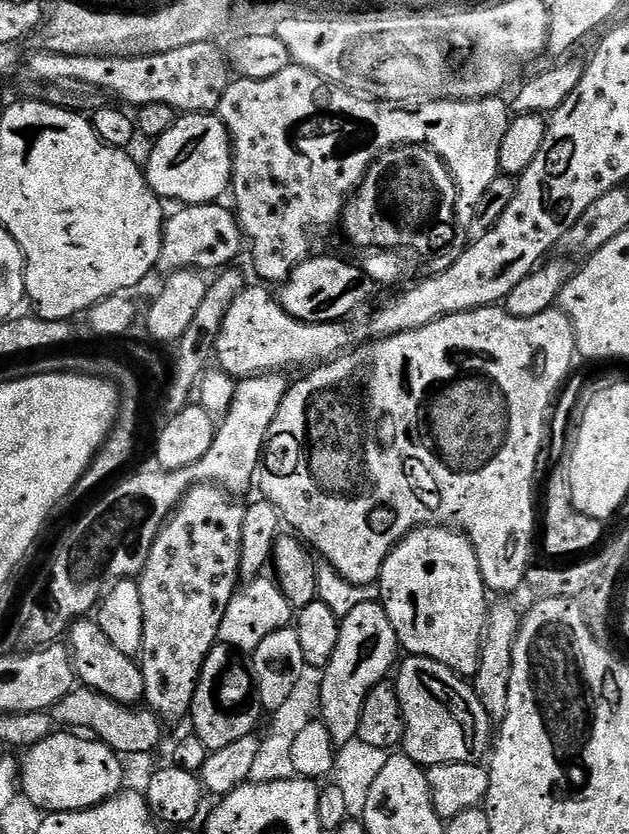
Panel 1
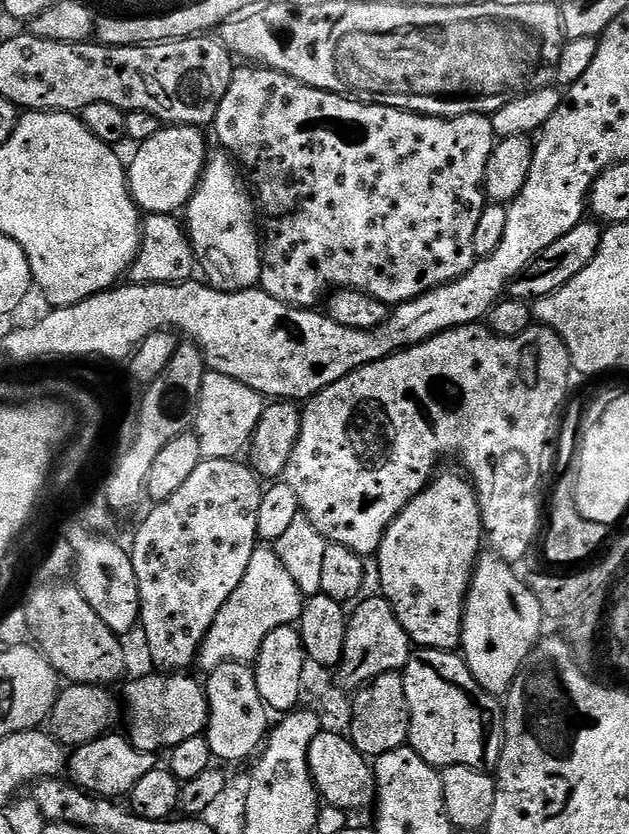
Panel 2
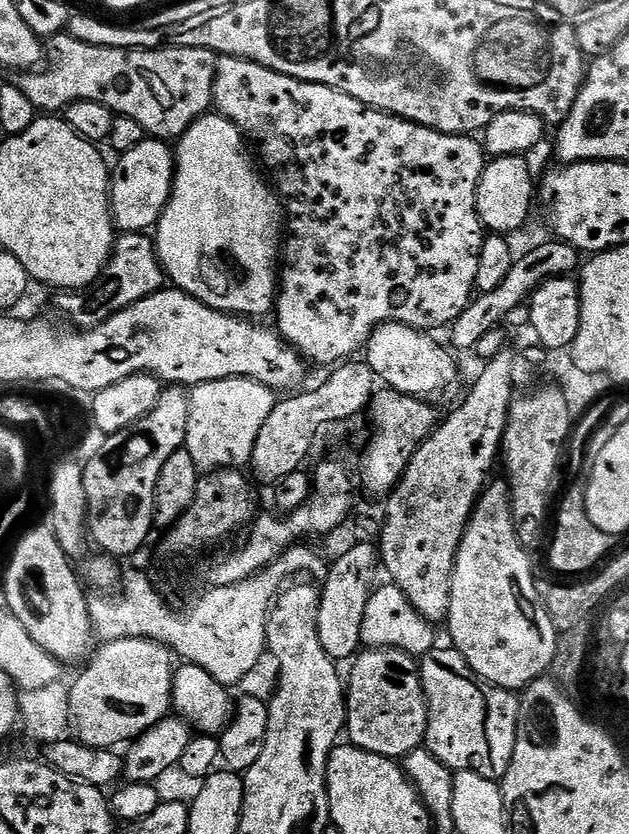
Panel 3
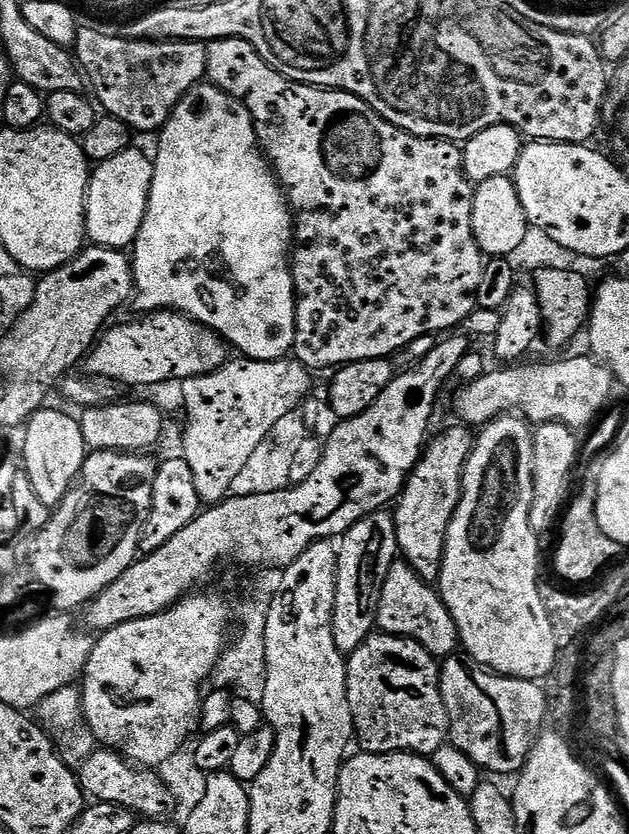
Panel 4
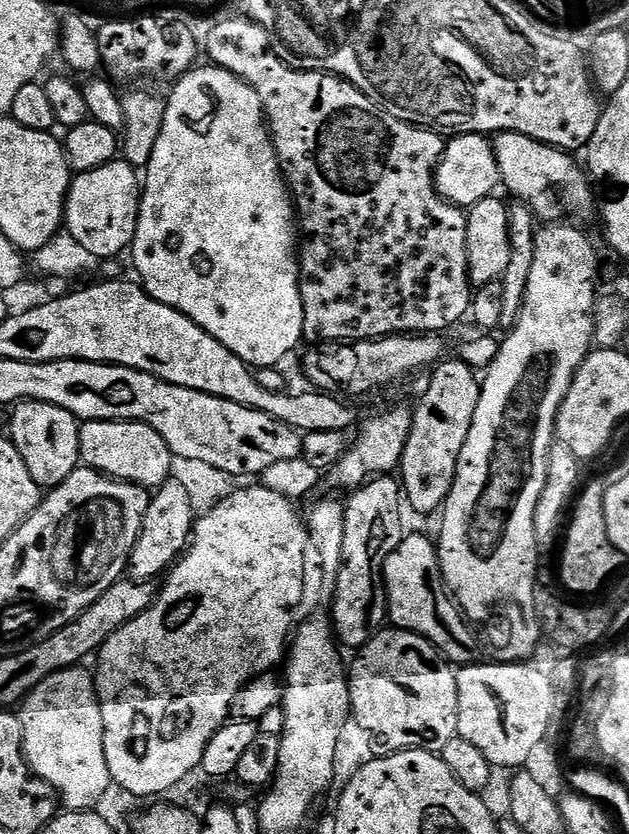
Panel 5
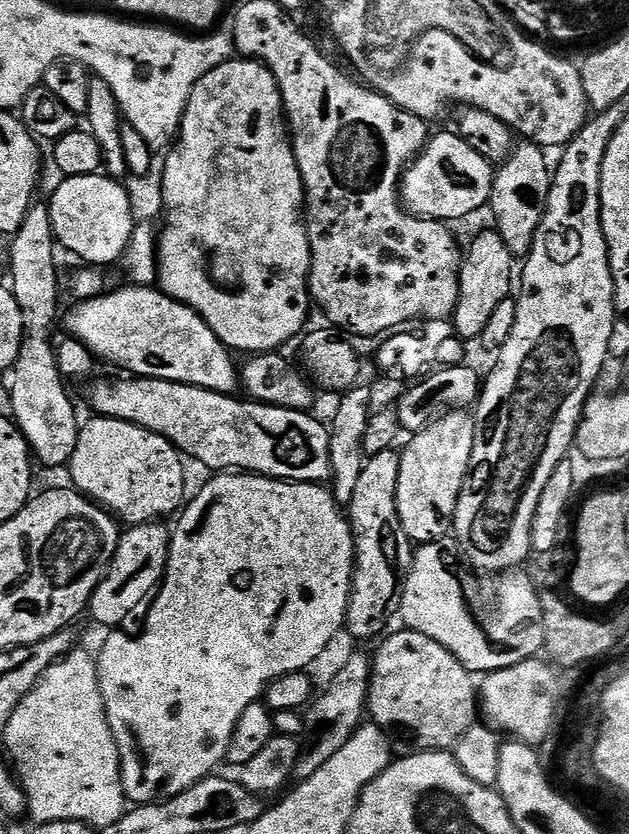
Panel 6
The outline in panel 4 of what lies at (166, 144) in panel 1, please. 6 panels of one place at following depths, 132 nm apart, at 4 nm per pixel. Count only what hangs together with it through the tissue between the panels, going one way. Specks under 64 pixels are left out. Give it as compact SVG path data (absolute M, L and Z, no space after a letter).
M129 146L122 154L114 154L114 158L106 158L106 162L91 169L84 199L84 230L87 239L97 248L131 249L146 218L154 178L153 157L136 147Z

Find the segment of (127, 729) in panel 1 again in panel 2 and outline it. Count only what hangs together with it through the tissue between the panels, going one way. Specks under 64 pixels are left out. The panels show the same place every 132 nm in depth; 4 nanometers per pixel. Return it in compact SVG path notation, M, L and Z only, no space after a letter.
M172 670L167 674L156 674L160 676L144 676L141 680L136 680L128 688L128 720L132 723L132 732L130 731L130 736L133 741L139 747L143 748L144 751L153 754L159 753L159 748L164 748L164 750L170 750L174 746L178 746L178 742L186 742L186 738L194 738L195 736L205 735L208 726L208 694L203 683L200 684L195 680L194 677L188 676L192 674L185 674L180 670Z

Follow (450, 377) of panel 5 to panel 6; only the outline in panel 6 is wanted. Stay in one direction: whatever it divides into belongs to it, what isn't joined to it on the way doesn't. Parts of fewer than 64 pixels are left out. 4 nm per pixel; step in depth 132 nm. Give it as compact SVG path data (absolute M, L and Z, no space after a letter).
M453 410L431 420L422 431L415 433L412 440L400 452L398 468L398 490L396 505L398 518L406 530L409 540L417 545L429 544L435 540L445 539L453 531L458 510L458 498L462 494L462 482L470 466L470 454L474 454L474 430L476 421L468 410Z

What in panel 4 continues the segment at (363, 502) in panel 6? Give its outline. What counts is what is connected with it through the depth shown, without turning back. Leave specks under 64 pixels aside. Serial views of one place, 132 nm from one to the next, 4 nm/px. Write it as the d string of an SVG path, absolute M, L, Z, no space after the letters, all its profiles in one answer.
M372 512L359 520L338 544L336 557L336 593L332 606L332 634L336 649L341 654L351 654L373 635L376 621L376 603L380 601L380 587L384 575L392 569L397 559L396 527L392 512Z

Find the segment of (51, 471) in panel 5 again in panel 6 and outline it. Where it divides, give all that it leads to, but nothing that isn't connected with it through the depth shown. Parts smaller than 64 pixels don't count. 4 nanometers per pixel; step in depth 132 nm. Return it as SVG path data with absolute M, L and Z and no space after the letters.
M34 202L30 206L30 210L26 214L26 218L22 222L22 226L14 233L11 237L12 240L12 249L8 252L8 264L12 267L12 281L10 281L10 287L12 289L12 293L14 294L14 298L18 302L18 310L22 310L22 322L24 323L24 340L20 343L20 356L16 360L16 363L12 365L10 369L10 377L12 376L12 412L11 415L14 417L14 423L17 428L19 428L20 432L26 438L26 442L28 443L28 447L35 459L37 461L40 460L44 464L49 464L52 468L61 468L63 469L65 465L67 465L68 461L71 460L72 455L74 454L74 446L78 442L78 434L80 433L80 429L82 427L81 421L76 421L76 408L72 405L72 400L68 397L68 392L64 389L64 384L66 384L65 377L60 375L60 361L58 359L57 349L54 347L54 340L52 344L52 340L48 337L48 331L51 330L55 324L58 324L58 316L56 320L56 311L60 308L60 288L62 292L62 276L60 280L60 276L56 273L56 252L58 253L58 245L56 242L55 236L52 235L52 223L50 222L50 210L48 209L48 204L42 202Z

